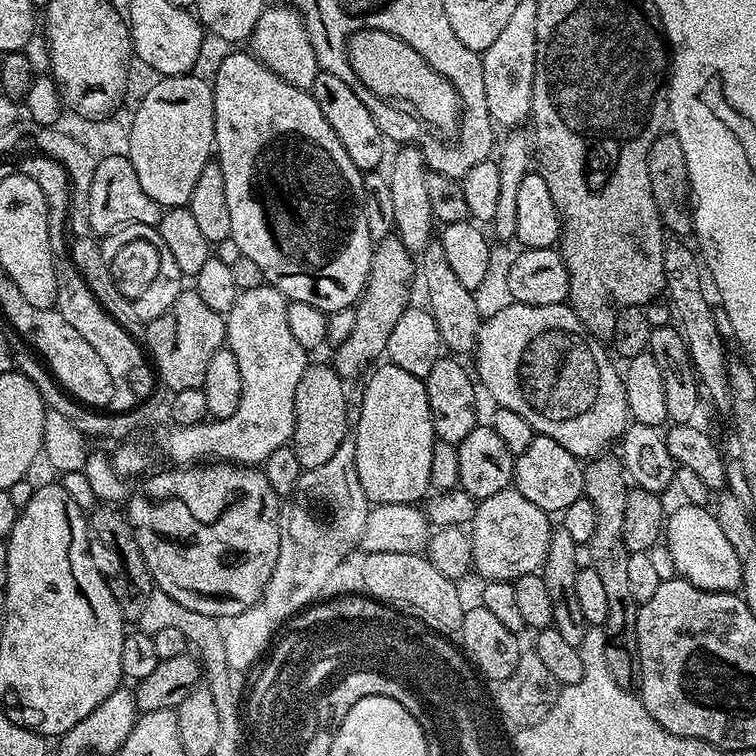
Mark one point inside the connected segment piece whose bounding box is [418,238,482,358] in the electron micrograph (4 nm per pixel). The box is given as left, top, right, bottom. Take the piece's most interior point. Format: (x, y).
(452, 306)

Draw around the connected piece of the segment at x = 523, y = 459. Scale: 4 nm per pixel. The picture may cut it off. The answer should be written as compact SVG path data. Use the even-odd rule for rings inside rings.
M533 435L530 446L515 457L512 479L522 498L534 502L534 506L549 514L563 514L570 502L578 502L578 498L584 495L584 464L581 457L570 454L566 446L558 446L554 438Z

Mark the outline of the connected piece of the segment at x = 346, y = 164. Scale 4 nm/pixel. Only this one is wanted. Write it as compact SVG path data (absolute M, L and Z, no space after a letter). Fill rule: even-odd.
M248 50L229 51L211 85L216 115L214 156L226 178L230 238L238 242L246 258L255 261L265 281L289 301L306 302L329 314L353 307L368 281L374 247L364 213L364 178L338 142L338 134L330 130L311 91L290 86Z

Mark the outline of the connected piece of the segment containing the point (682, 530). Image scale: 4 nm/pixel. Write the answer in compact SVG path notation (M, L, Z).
M681 503L676 513L666 520L666 544L668 540L668 556L676 567L675 575L682 580L689 580L694 586L711 592L736 592L742 585L742 566L738 562L738 554L734 546L730 546L726 534L722 534L722 526L718 526L715 515L707 507Z

